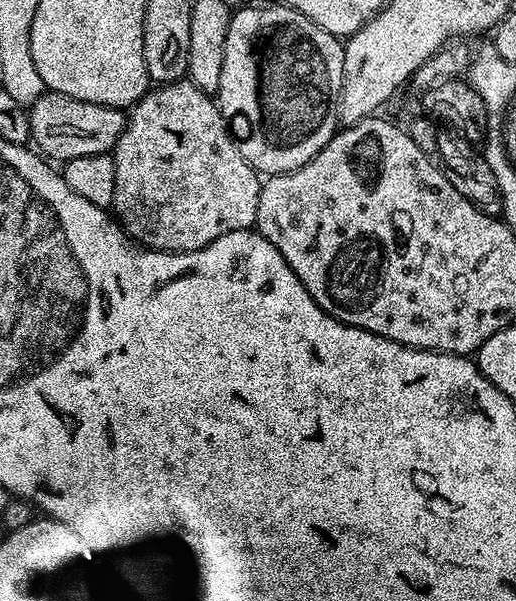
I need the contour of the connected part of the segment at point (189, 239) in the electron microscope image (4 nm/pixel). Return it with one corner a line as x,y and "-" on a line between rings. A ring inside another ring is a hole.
188,80
166,82
144,94
137,101
137,105
128,111
123,132
117,143
113,145
111,153
115,164
115,196
111,207
112,213
133,241
141,243
142,246
148,246
150,250
191,252
203,248
208,242
227,232
250,229
257,221
262,179
258,171
254,170
251,164
247,164
247,160
243,160
232,134
229,133
229,125
225,123
225,118
221,114
220,105
210,95
203,93
194,82

